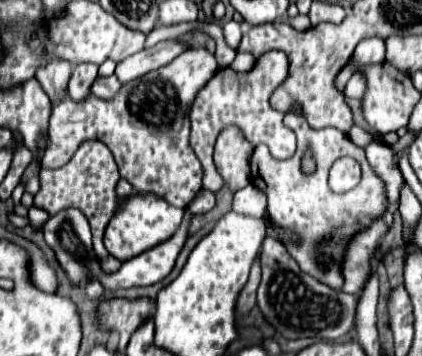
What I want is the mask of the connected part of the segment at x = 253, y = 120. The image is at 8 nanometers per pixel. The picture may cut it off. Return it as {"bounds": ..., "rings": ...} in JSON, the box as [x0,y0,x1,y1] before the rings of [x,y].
{"bounds":[189,52,287,192],"rings":[[[267,52],[265,56],[259,58],[255,68],[249,72],[237,74],[231,68],[219,70],[207,82],[207,86],[197,94],[191,106],[189,118],[191,118],[191,146],[197,158],[201,160],[203,172],[205,172],[203,188],[211,192],[219,192],[225,186],[221,174],[217,172],[213,164],[213,146],[215,146],[219,132],[225,126],[235,124],[247,134],[249,142],[267,144],[273,150],[273,134],[275,134],[273,130],[277,130],[277,136],[281,134],[283,114],[269,106],[269,96],[271,96],[271,90],[275,90],[285,78],[287,78],[287,56],[283,52]]]}

